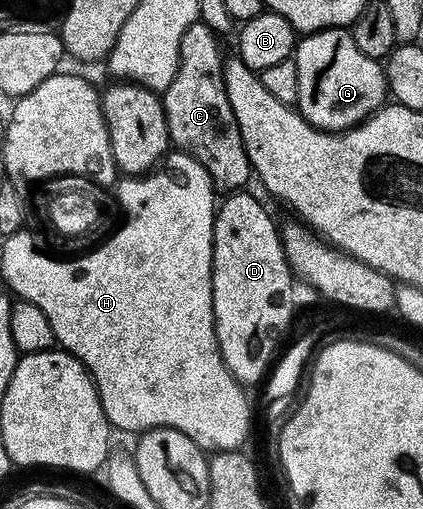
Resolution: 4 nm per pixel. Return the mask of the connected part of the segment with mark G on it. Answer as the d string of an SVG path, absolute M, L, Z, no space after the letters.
M325 28L322 32L302 35L295 45L295 59L299 70L296 111L320 132L345 132L363 123L386 103L385 69L355 46L352 31Z

